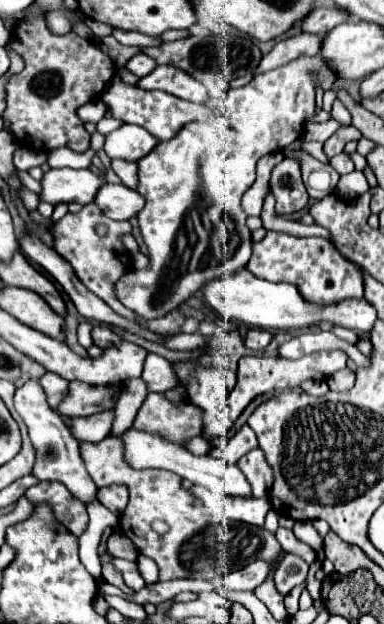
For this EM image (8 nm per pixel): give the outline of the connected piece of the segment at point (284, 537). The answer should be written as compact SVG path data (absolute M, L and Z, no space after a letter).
M277 529L275 537L277 537L277 541L281 543L281 547L283 547L285 551L301 557L309 565L315 561L316 552L306 544L295 539L293 531L289 531L289 529Z

